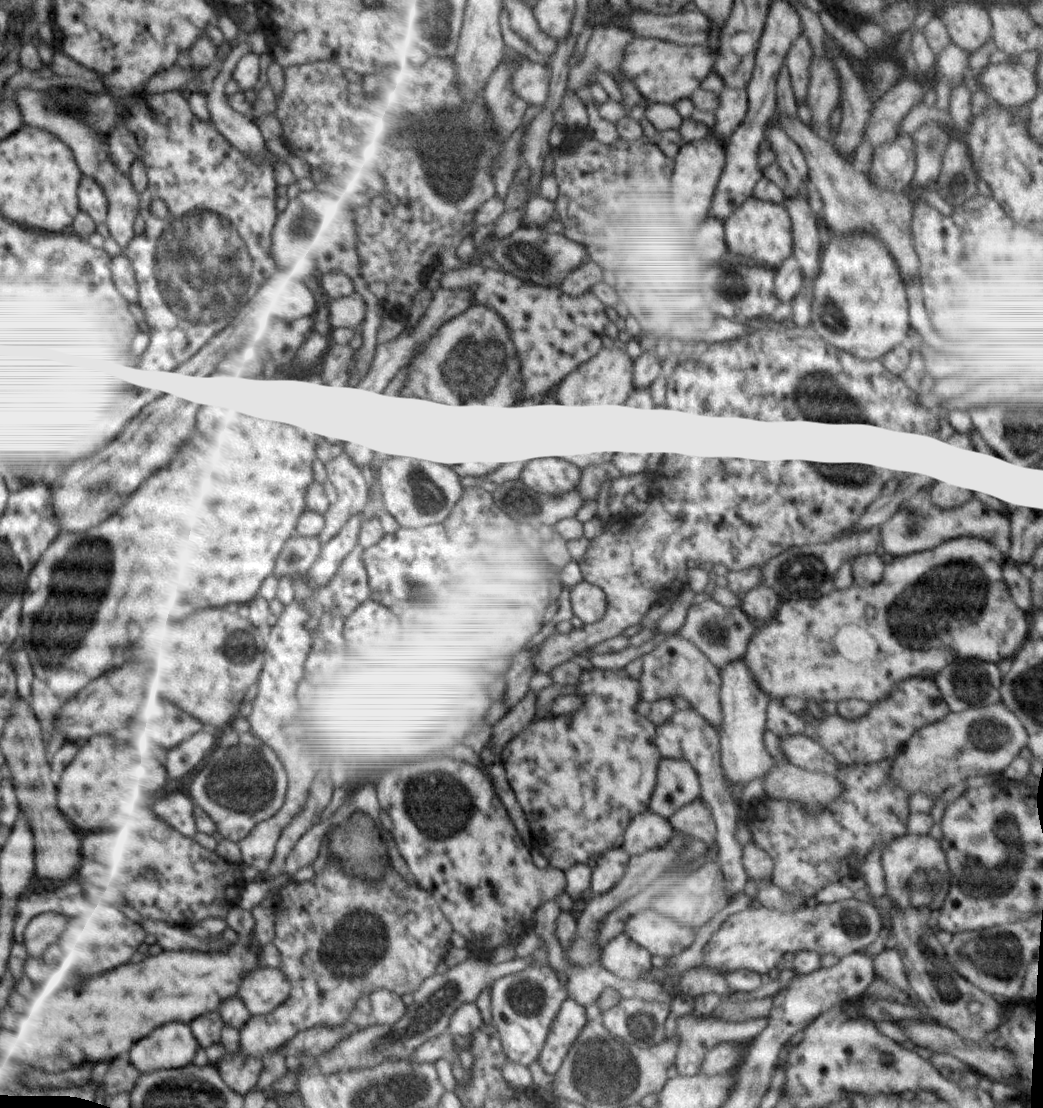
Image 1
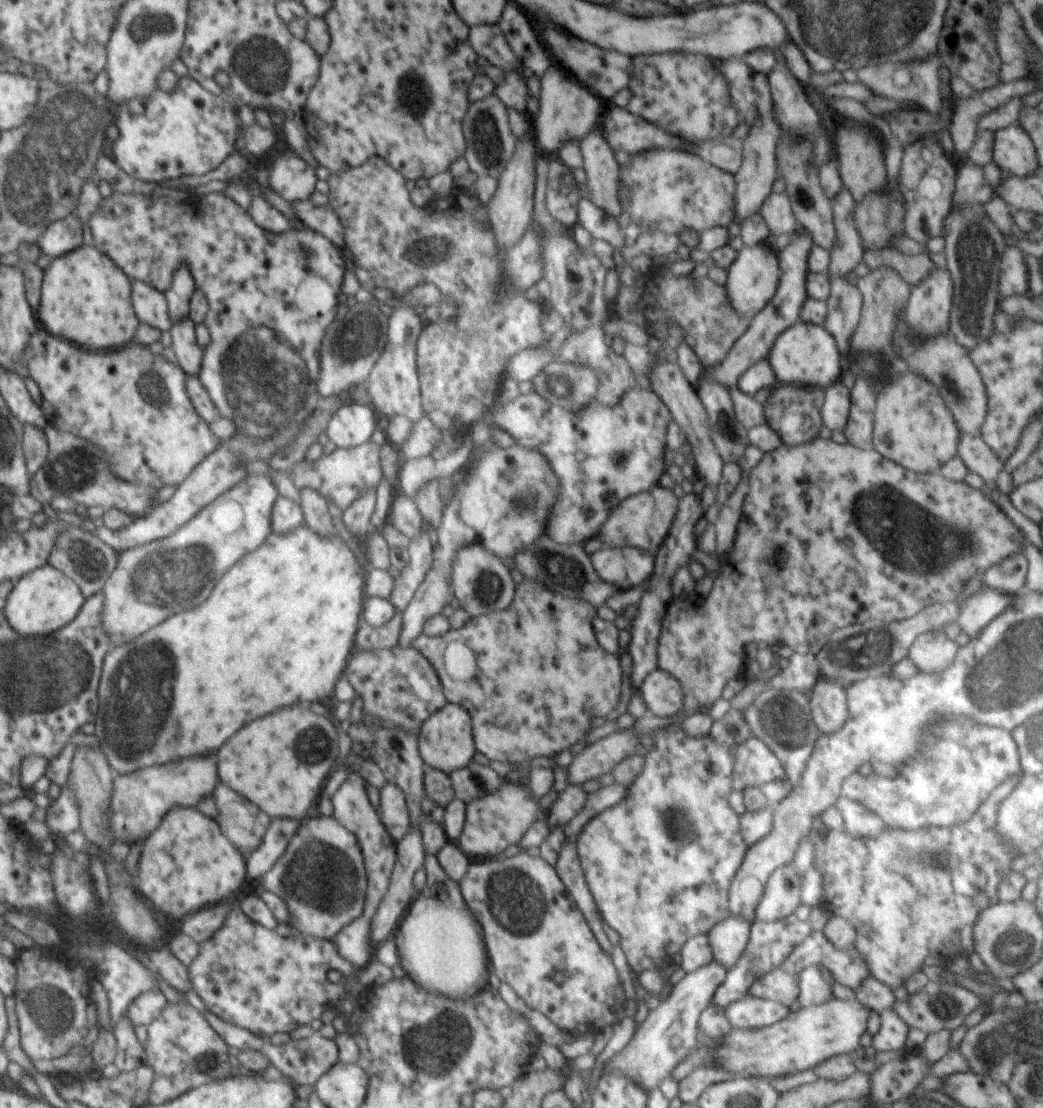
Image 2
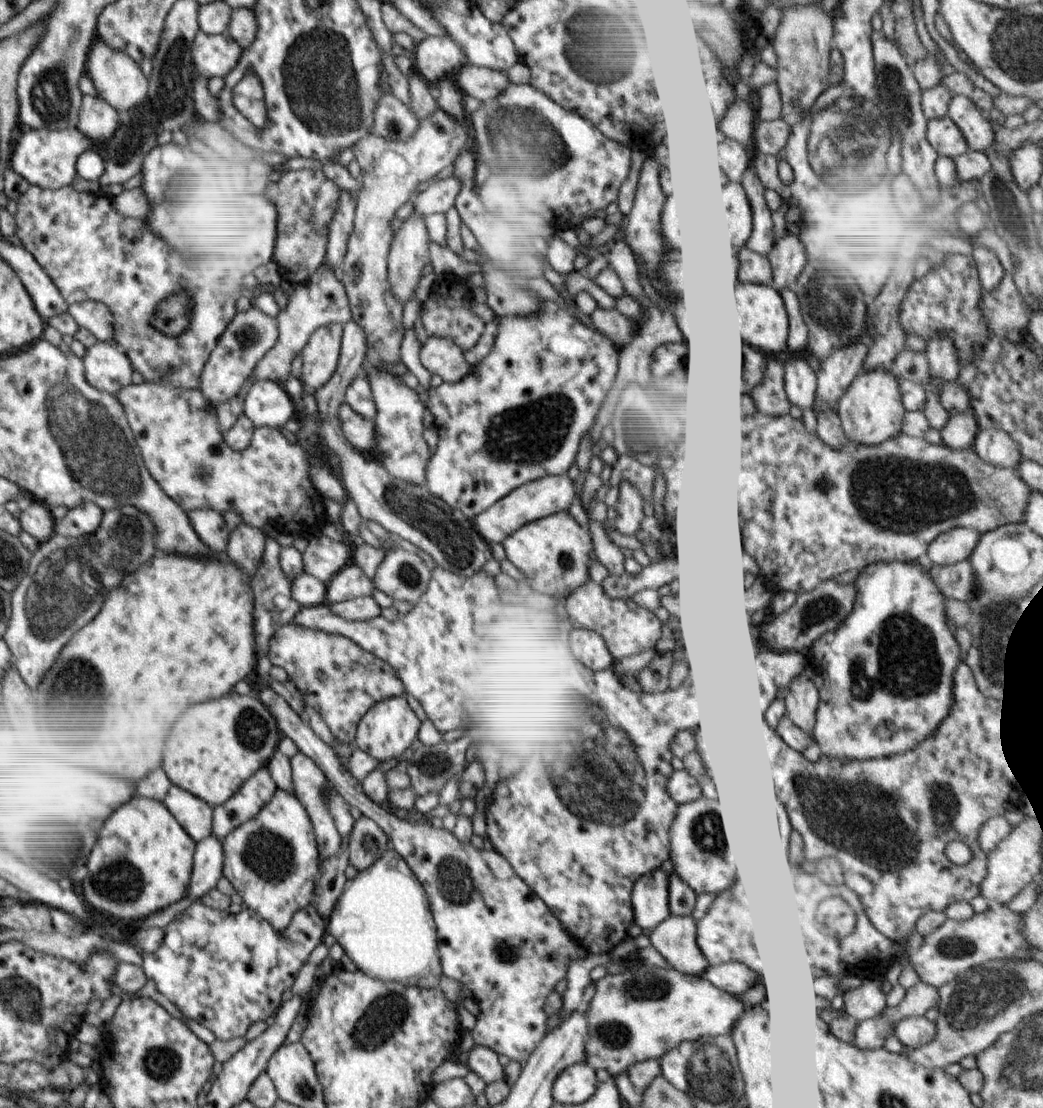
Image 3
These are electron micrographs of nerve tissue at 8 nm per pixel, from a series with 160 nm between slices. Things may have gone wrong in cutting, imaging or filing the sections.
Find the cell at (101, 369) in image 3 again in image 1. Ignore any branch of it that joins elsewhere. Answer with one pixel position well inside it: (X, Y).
(93, 155)

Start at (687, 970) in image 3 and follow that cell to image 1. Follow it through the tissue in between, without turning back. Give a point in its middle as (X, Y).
(647, 831)

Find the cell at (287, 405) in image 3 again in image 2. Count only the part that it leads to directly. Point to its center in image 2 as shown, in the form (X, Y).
(352, 426)

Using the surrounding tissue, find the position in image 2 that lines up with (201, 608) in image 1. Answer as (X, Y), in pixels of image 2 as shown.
(269, 703)

